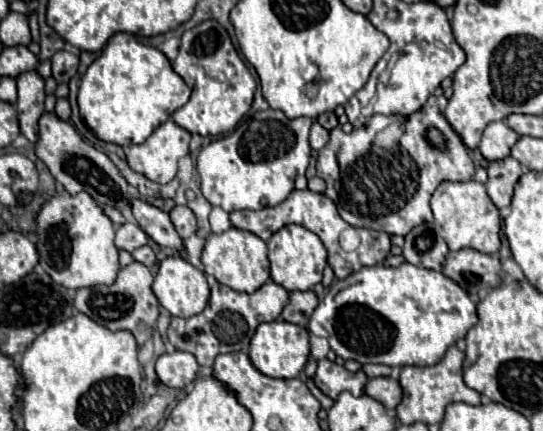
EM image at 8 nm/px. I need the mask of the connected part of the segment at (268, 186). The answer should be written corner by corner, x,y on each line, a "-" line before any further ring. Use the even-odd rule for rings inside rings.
258,111
254,117
242,121
230,135
210,141
202,147
198,155
196,169
202,179
202,193
210,205
222,207
224,211
242,211
242,209
264,209
282,203
294,189
296,175
304,175
310,161
310,143
308,131
312,121
308,117
288,119
282,111

